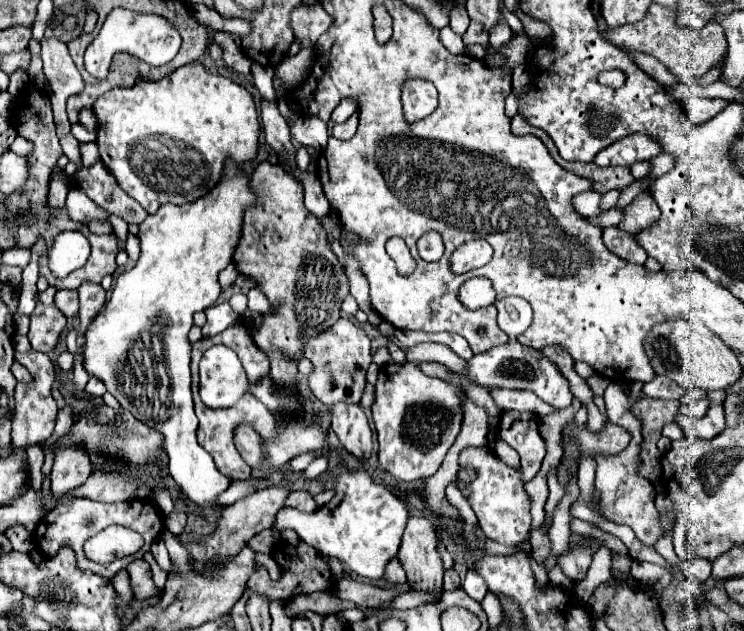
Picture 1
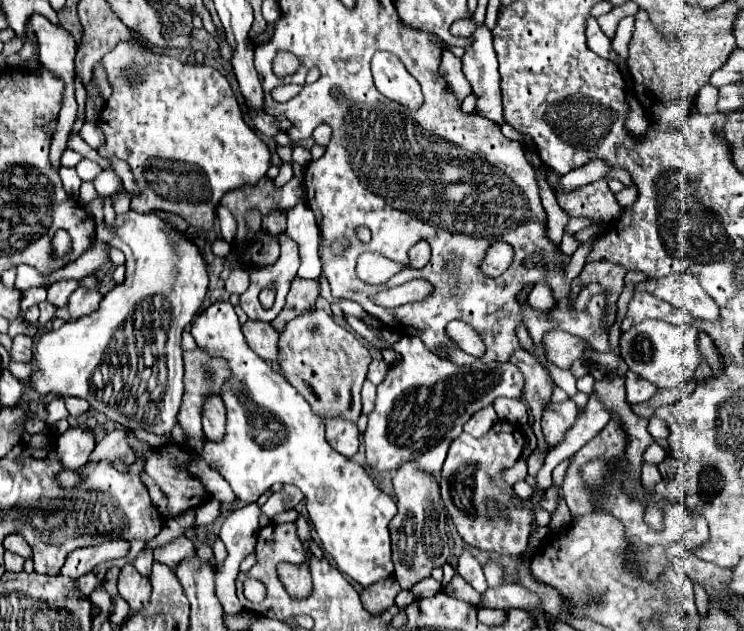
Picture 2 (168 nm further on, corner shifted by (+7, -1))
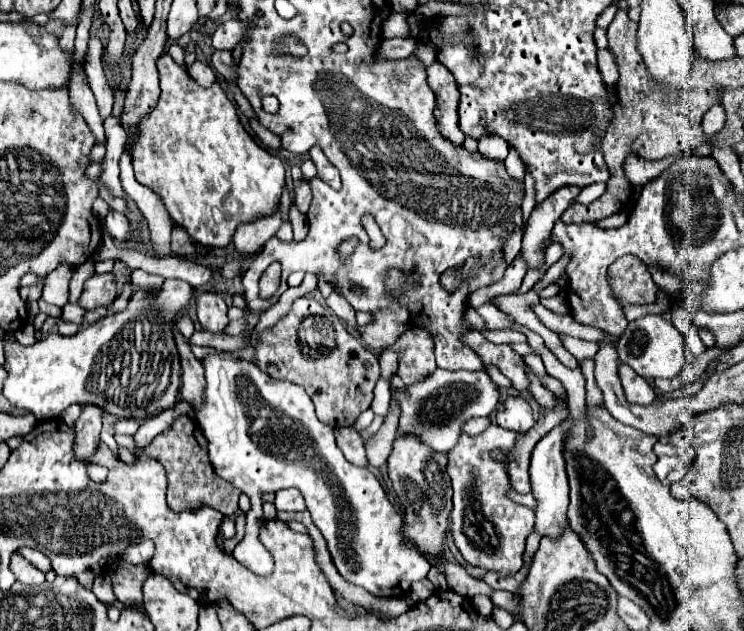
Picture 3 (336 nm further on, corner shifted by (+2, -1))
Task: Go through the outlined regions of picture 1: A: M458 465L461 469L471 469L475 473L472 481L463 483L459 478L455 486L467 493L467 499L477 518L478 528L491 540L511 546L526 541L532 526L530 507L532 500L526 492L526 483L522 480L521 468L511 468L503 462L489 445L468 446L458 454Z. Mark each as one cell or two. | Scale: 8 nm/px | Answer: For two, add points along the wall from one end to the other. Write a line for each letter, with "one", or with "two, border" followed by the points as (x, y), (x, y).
A: one

